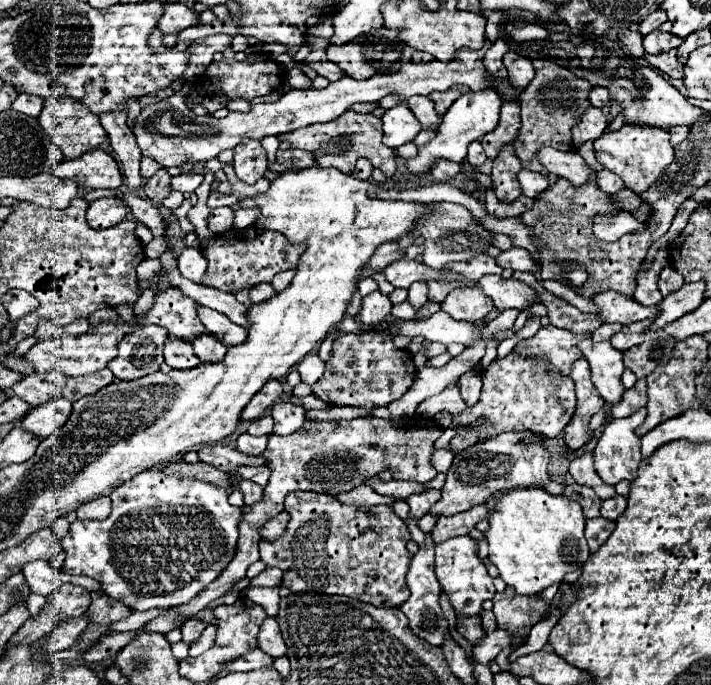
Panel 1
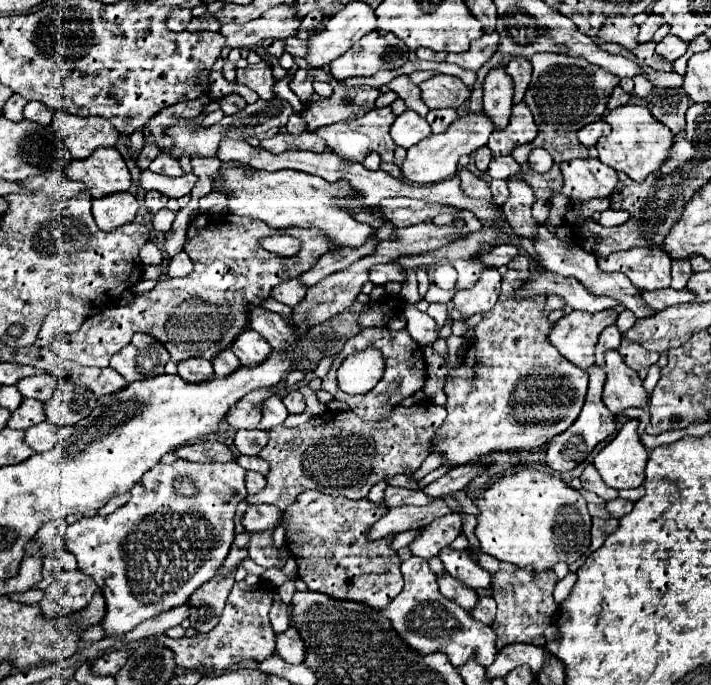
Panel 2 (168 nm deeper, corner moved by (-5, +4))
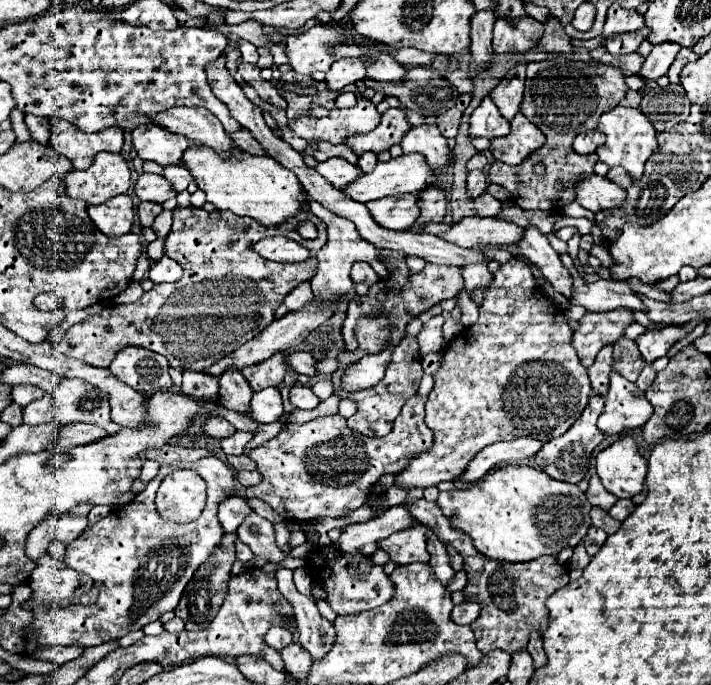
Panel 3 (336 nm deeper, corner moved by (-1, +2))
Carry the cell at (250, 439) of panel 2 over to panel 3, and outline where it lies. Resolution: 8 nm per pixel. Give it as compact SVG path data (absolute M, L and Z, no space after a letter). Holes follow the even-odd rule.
M236 432L236 434L232 434L230 438L224 438L224 440L222 440L222 450L224 450L226 454L240 456L240 454L244 454L244 448L246 448L246 444L248 444L252 438L254 438L252 432Z

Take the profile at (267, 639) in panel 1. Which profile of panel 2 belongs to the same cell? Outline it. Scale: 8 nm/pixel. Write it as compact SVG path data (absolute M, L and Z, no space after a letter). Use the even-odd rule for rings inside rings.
M290 626L286 632L276 636L276 654L280 658L288 660L290 664L302 664L304 662L306 648L304 648L304 642L302 642L302 638L294 626Z

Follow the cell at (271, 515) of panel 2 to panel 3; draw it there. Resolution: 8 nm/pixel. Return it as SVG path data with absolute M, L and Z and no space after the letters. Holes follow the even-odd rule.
M232 496L220 504L218 520L220 520L224 532L236 532L240 522L244 522L244 518L248 518L248 514L252 514L252 512L254 510L250 508L250 504L244 498Z

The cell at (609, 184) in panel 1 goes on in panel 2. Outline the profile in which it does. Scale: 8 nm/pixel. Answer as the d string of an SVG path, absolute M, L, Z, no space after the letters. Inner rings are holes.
M588 158L588 160L572 160L560 164L562 174L564 174L564 188L562 194L566 194L572 200L592 200L592 198L606 198L612 194L612 190L618 184L618 176L612 168L602 164L598 158Z

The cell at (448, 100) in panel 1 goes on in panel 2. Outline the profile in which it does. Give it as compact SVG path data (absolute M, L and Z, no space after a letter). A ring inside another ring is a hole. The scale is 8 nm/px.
M436 74L430 80L422 82L420 92L420 98L430 110L460 108L470 98L468 86L460 78L446 74Z

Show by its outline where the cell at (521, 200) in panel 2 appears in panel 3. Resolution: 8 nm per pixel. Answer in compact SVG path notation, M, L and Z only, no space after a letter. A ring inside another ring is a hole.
M528 224L524 228L524 236L518 242L520 252L542 270L544 278L566 298L570 298L572 292L572 276L568 270L562 266L558 252L548 244L548 238L534 226Z

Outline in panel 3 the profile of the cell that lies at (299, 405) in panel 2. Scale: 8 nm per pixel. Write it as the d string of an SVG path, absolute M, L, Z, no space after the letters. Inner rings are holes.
M292 386L292 390L290 390L290 404L292 406L310 410L310 408L316 408L318 402L320 400L314 396L314 392L310 388L306 388L306 386Z

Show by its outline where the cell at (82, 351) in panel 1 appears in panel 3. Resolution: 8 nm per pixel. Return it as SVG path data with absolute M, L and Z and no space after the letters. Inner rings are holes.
M176 208L174 224L164 250L167 256L184 267L184 276L174 284L156 284L132 304L110 306L104 308L102 314L88 316L84 322L68 328L62 340L54 344L54 350L90 366L108 368L116 352L124 346L144 346L166 356L170 366L176 370L184 370L184 366L192 366L192 370L206 370L216 364L216 360L238 350L244 342L262 332L270 320L274 320L274 312L278 304L282 304L284 296L300 282L306 282L316 274L316 252L324 246L324 242L324 222L320 222L320 218L316 218L310 210L296 214L280 226L268 228L260 226L252 218L220 210L208 214L204 208ZM304 220L310 220L318 228L318 236L314 240L306 240L298 234L298 222ZM272 234L282 234L300 242L312 252L312 256L300 264L278 264L262 258L252 250L252 244ZM200 282L220 282L220 286L224 286L224 294L232 294L236 314L232 314L232 318L220 318L220 322L160 322L160 306L164 306L164 302L168 302L180 286L200 286ZM180 338L192 338L192 342L180 342Z

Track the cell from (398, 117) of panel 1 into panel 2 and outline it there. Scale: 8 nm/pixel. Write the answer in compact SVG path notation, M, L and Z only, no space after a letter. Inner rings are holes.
M406 110L404 114L400 114L396 118L396 122L392 124L390 134L392 134L392 138L398 146L410 148L410 146L422 142L424 138L430 138L432 130L430 130L430 124L428 124L426 118L418 116L412 110Z

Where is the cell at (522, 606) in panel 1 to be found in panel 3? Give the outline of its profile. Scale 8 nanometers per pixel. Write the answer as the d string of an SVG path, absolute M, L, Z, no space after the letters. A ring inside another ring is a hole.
M424 498L408 504L412 516L432 528L432 532L444 542L446 546L454 546L456 552L464 558L464 570L468 572L468 586L464 588L466 600L474 600L482 606L482 612L476 622L472 622L472 630L482 654L488 654L496 648L506 652L518 652L528 646L528 638L532 632L544 632L548 626L548 608L546 600L562 586L570 582L568 568L556 562L556 556L540 556L532 562L512 564L504 560L490 560L482 556L474 544L470 542L468 534L456 530L448 518L442 514L436 502L428 502Z

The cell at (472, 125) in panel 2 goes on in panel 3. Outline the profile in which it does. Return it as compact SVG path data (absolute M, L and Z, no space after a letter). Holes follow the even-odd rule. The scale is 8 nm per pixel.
M402 154L400 158L392 158L390 162L382 164L378 162L374 172L360 176L356 182L348 184L344 188L344 194L350 196L352 200L358 202L370 202L370 200L378 200L384 196L396 196L396 194L404 194L404 192L422 192L430 186L430 180L436 176L436 172L428 166L428 162L424 162L422 154Z

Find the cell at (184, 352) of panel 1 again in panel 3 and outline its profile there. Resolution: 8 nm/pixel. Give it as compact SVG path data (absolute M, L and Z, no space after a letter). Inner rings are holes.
M184 370L182 372L182 392L200 400L216 400L218 398L218 378L206 372Z

